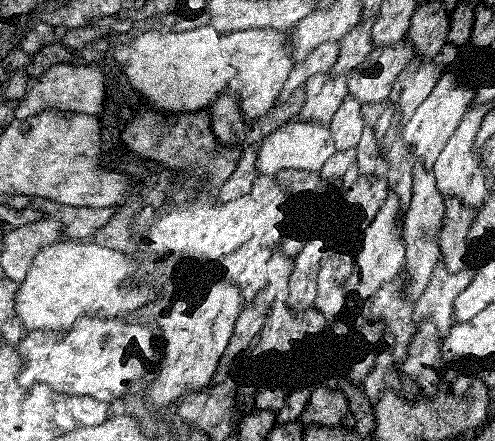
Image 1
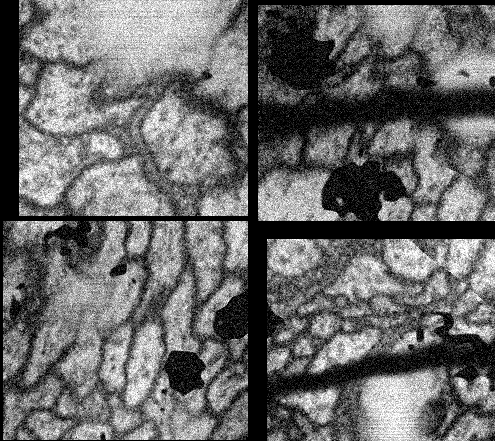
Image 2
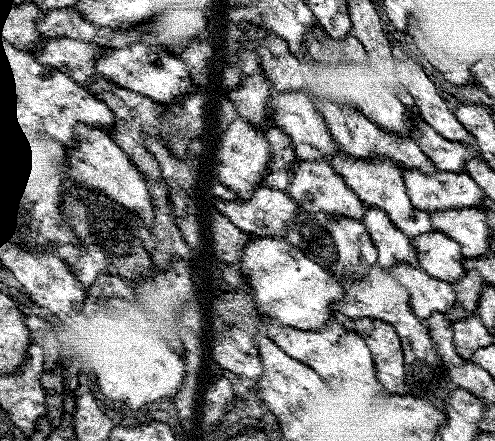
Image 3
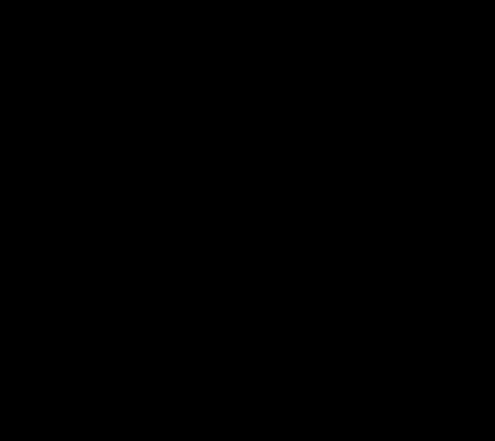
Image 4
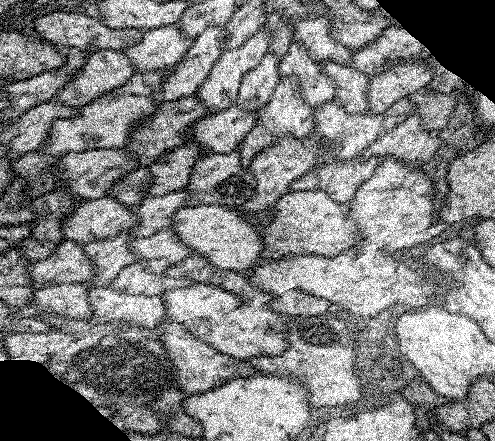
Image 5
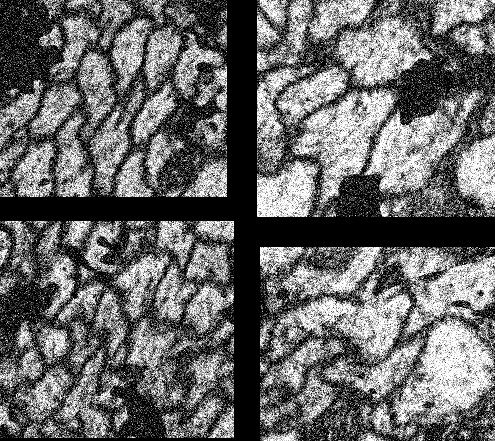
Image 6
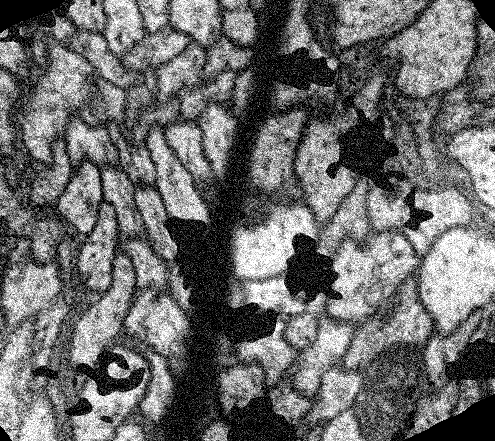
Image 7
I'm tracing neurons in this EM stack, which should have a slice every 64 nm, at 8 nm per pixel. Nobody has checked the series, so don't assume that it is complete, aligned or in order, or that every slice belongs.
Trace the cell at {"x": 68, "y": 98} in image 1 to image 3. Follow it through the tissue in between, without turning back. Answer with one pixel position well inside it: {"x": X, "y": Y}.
{"x": 94, "y": 430}

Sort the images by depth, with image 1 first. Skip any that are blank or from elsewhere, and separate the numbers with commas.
1, 7, 5, 2, 6, 3

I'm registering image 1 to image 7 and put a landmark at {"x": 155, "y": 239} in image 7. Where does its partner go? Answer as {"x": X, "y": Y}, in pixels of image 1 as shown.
{"x": 425, "y": 263}

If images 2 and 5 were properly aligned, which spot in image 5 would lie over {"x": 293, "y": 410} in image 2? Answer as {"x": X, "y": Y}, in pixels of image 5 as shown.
{"x": 426, "y": 436}

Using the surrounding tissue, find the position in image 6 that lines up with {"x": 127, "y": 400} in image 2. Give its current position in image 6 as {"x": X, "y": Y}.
{"x": 144, "y": 30}

